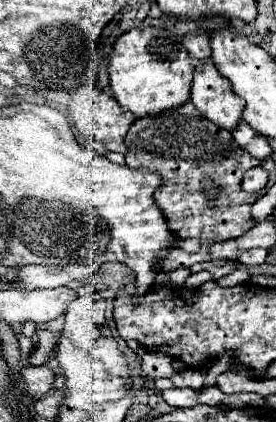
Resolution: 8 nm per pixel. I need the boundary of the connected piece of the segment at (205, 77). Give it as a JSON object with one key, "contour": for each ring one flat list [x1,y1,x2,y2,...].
{"contour":[[211,58,195,64,191,102,213,124,219,124,219,128,227,130,233,130,235,124,239,124,245,108,243,98,233,92,231,82,217,72]]}

